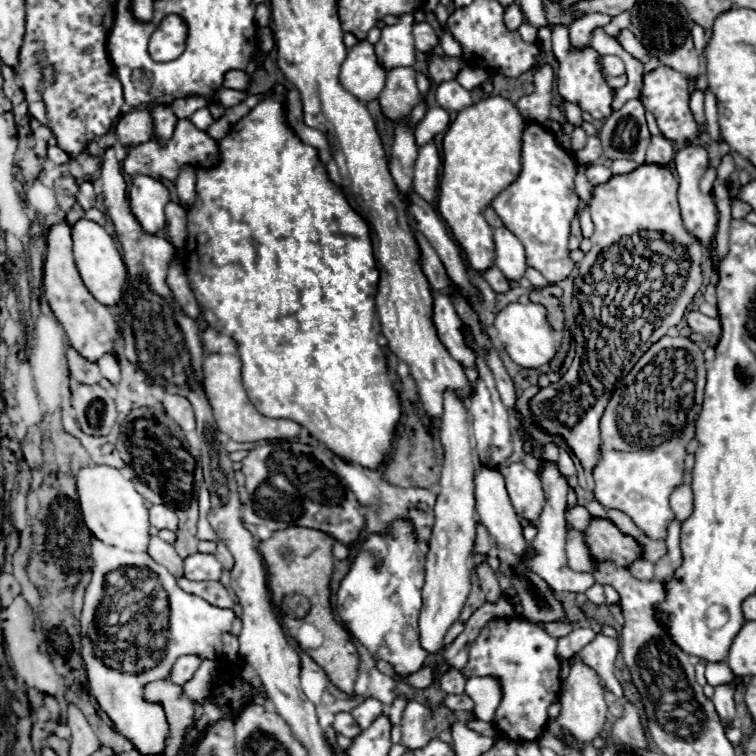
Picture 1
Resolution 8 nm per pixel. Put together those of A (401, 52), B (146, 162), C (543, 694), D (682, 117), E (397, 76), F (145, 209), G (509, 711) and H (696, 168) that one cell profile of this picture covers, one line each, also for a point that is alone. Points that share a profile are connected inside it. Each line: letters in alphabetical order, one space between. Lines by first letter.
A
B
C G
D
E
F
H

